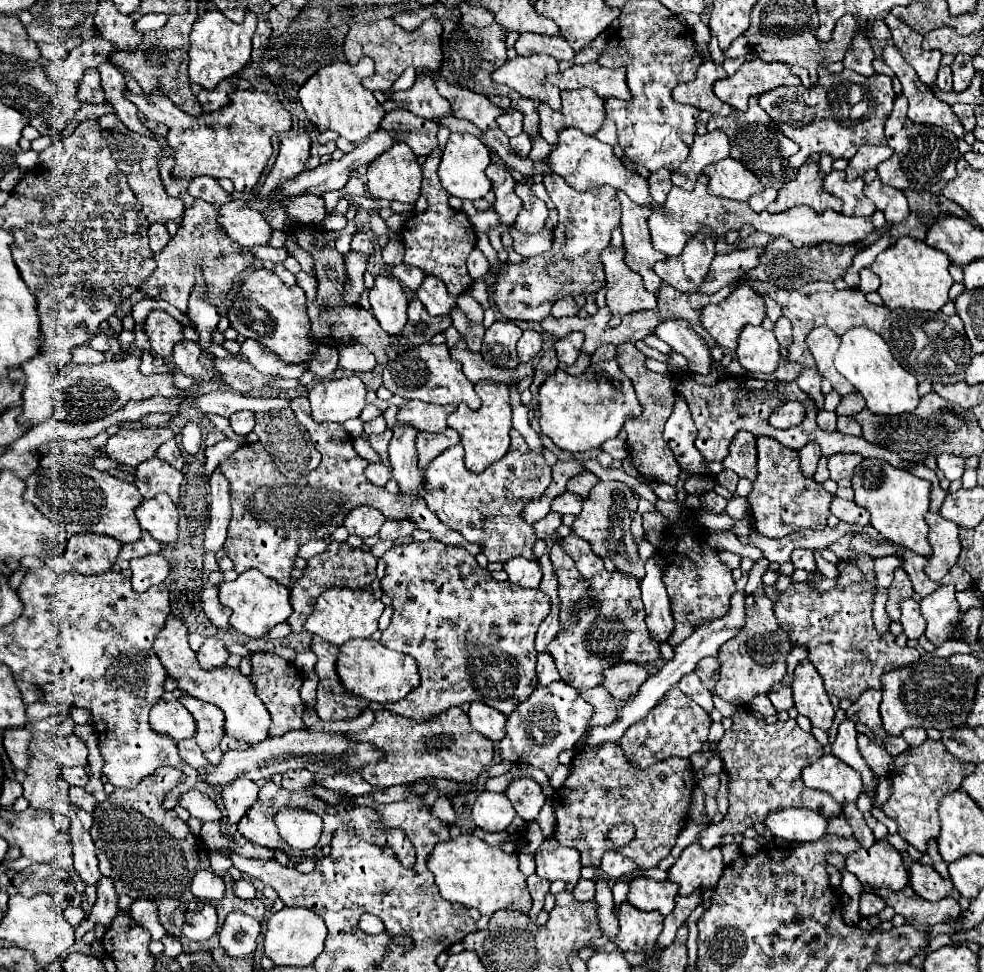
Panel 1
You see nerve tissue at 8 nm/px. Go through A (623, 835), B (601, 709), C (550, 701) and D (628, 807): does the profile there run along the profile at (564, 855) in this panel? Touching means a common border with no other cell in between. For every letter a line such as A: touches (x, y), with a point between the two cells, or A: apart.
A: apart
B: apart
C: apart
D: touches (569, 846)

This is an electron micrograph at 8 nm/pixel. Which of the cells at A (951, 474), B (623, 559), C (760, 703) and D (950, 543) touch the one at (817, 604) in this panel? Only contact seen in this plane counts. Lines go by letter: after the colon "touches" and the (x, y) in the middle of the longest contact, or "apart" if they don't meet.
A: apart
B: apart
C: apart
D: apart

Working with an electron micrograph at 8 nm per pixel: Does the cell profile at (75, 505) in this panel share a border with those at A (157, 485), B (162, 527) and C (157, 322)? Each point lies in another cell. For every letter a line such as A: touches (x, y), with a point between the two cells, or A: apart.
A: touches (138, 490)
B: touches (136, 516)
C: apart

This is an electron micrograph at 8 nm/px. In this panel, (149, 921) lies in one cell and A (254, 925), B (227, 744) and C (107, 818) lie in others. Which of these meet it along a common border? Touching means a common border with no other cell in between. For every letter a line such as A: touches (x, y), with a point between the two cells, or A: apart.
A: apart
B: apart
C: touches (144, 897)

